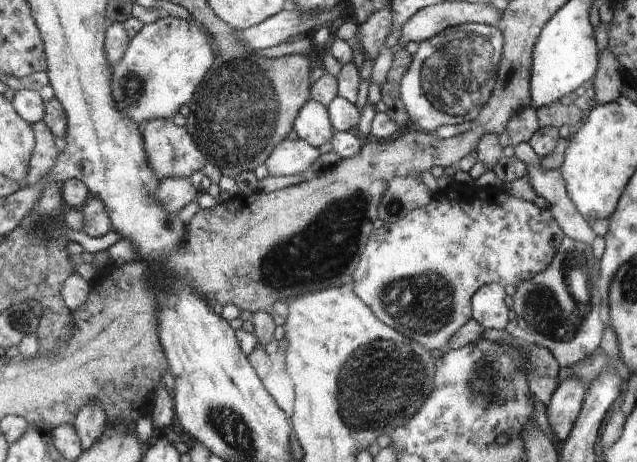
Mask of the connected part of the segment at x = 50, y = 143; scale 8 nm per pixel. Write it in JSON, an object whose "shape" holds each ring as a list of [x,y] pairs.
{"shape":[[[45,121],[36,123],[34,130],[37,137],[37,148],[34,152],[26,186],[35,186],[43,178],[47,178],[51,174],[51,168],[55,168],[55,164],[59,162],[59,156],[61,156],[59,148],[57,148],[57,137]]]}

